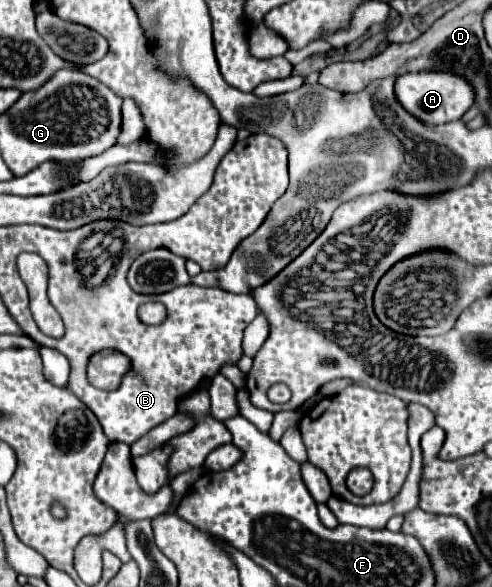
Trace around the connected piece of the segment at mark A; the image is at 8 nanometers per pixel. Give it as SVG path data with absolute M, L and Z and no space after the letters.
M420 71L398 77L396 97L408 113L424 123L438 125L460 119L474 105L474 87L470 87L466 79L458 79L458 75L450 75L448 71Z

